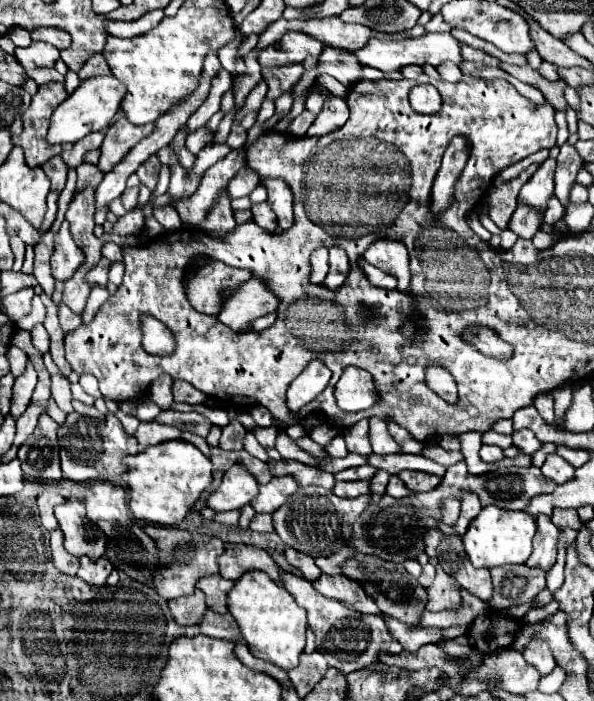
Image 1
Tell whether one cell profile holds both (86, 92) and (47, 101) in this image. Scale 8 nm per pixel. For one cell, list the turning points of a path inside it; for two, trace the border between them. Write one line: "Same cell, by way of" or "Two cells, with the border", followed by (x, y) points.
Two cells, with the border (61, 145), (51, 145), (48, 142), (47, 133), (54, 110), (69, 95)

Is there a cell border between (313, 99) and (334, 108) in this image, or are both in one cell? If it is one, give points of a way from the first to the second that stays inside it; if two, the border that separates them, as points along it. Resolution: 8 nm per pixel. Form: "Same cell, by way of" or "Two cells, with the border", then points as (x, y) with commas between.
Two cells, with the border (315, 116), (318, 116), (318, 114), (322, 112), (322, 108), (324, 108), (324, 102), (332, 98), (332, 96), (334, 96)

